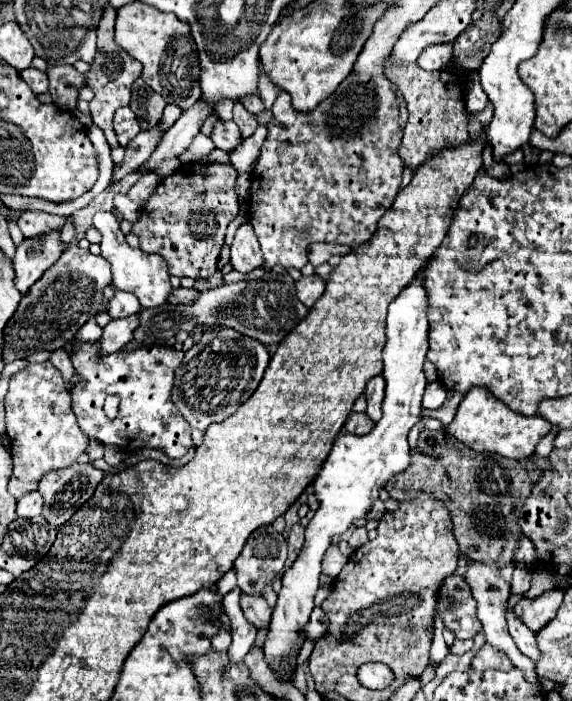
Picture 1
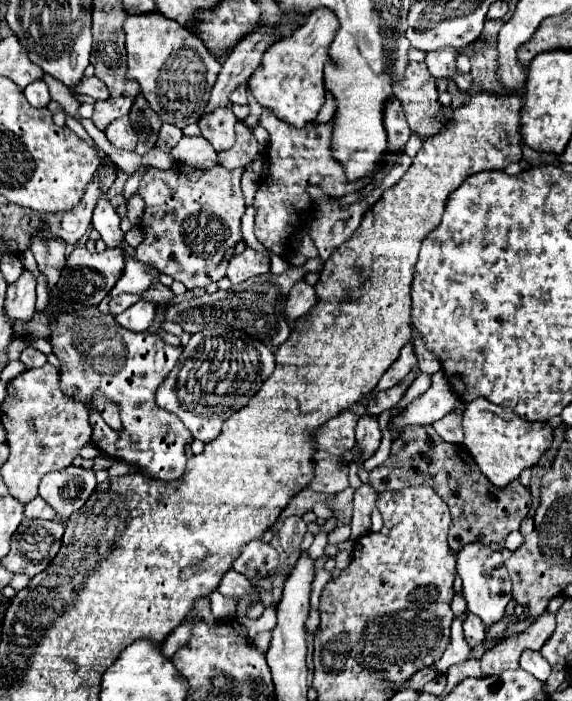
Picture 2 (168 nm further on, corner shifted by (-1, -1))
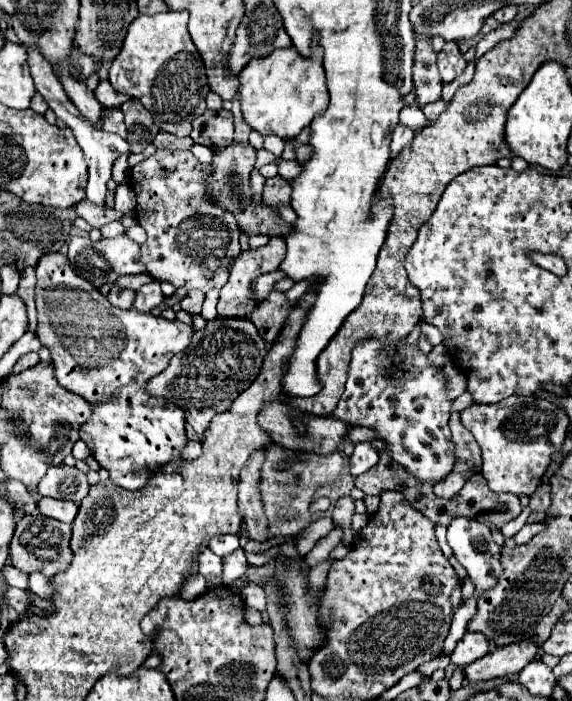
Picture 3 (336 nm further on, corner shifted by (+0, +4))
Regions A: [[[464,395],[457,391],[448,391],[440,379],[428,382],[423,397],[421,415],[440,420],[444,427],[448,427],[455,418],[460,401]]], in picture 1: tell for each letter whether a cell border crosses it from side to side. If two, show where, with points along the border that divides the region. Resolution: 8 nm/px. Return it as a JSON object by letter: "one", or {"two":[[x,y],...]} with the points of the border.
{"A":{"two":[[449,391],[439,407],[423,409]]}}

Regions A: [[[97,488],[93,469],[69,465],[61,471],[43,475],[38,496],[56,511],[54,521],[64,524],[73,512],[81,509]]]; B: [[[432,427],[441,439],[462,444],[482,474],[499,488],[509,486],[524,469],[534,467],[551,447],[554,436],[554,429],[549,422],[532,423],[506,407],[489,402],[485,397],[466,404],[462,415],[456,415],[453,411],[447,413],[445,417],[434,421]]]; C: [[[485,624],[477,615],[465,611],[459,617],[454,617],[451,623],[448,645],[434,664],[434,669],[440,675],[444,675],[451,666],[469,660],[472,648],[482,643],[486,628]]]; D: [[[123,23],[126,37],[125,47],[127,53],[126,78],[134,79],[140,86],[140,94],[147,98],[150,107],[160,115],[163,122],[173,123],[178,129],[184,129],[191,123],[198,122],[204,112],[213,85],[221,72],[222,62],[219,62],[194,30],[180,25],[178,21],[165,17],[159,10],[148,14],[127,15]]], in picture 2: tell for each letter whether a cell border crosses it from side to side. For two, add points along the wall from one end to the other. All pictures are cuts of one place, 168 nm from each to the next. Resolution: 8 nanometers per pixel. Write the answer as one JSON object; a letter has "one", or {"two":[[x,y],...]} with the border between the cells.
{"A":"one","B":{"two":[[462,415],[462,429],[462,443]]},"C":{"two":[[464,614],[461,624],[462,633],[465,641],[471,648]]},"D":"one"}

